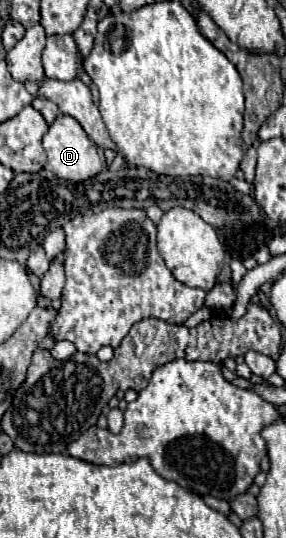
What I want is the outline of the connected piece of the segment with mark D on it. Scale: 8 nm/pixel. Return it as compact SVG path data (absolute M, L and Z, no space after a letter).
M57 116L49 126L49 132L43 138L43 148L47 152L47 168L61 180L69 182L85 182L103 170L104 163L99 158L97 144L91 142L81 128L81 124L73 116Z

